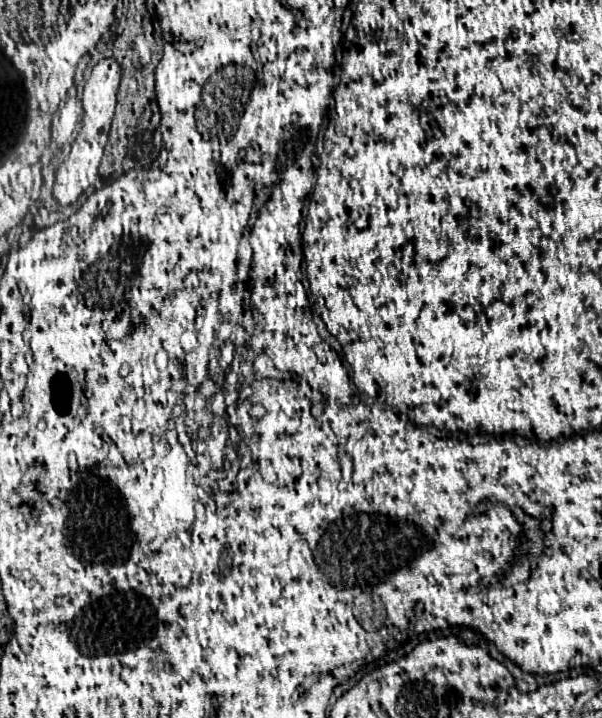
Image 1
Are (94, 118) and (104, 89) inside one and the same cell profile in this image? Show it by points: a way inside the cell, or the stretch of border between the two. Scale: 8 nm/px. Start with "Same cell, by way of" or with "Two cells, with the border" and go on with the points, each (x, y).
Same cell, by way of (105, 107)

